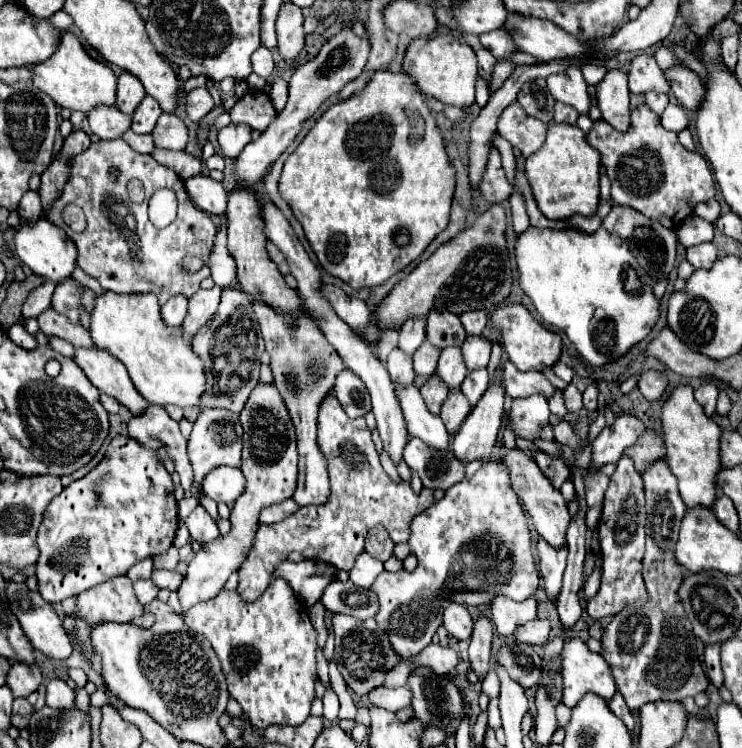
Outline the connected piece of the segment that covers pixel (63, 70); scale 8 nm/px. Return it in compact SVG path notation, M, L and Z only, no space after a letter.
M63 31L57 43L55 53L41 63L35 63L29 67L33 85L47 93L59 107L67 107L71 111L83 111L89 113L99 103L115 105L115 87L117 87L117 75L113 69L97 59L93 59L85 47L81 45L79 37L71 31Z

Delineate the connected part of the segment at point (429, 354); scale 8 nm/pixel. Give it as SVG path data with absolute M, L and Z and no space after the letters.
M423 343L415 355L413 355L413 369L415 369L415 375L419 377L431 377L433 371L435 371L435 365L437 365L437 359L439 359L439 349L435 349L433 345L429 343Z

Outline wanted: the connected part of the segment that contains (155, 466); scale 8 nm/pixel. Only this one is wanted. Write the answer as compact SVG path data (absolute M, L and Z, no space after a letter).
M117 435L109 443L103 461L83 479L67 485L45 511L43 525L37 533L37 579L41 587L41 597L47 603L57 605L67 597L75 597L85 589L109 581L111 577L125 575L135 561L163 555L173 545L177 523L179 517L171 475L159 461L157 451L143 449L139 441L131 441L131 437L127 435Z

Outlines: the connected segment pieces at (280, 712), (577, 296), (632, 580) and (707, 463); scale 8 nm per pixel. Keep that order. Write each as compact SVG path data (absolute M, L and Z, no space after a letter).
M277 577L253 603L245 603L237 591L223 589L215 599L195 605L185 615L185 623L189 629L195 629L195 633L207 637L221 661L229 693L237 699L243 713L257 729L267 729L269 725L301 725L309 717L311 701L315 697L313 683L317 677L317 631L309 621L307 607L295 597L291 585L287 585L283 577Z
M527 227L527 231L519 233L515 239L515 259L517 259L517 279L519 287L529 295L537 313L551 325L563 329L577 351L591 365L605 365L627 353L637 341L645 339L651 327L659 319L659 301L653 297L653 289L649 287L649 277L643 275L643 285L637 293L625 291L627 269L639 267L627 245L607 233L607 229L599 227L595 233L585 233L573 227L563 229L537 229Z
M623 455L617 461L617 469L611 475L611 483L605 493L605 505L597 527L601 545L601 587L593 599L587 601L587 613L593 619L613 617L629 603L647 603L647 589L641 577L641 559L645 551L645 499L643 481L635 471L633 461Z
M677 385L663 401L661 429L667 449L667 465L679 481L683 503L687 507L691 505L711 507L715 501L715 475L721 469L719 463L721 427L711 417L705 417L703 407L693 397L691 385Z

